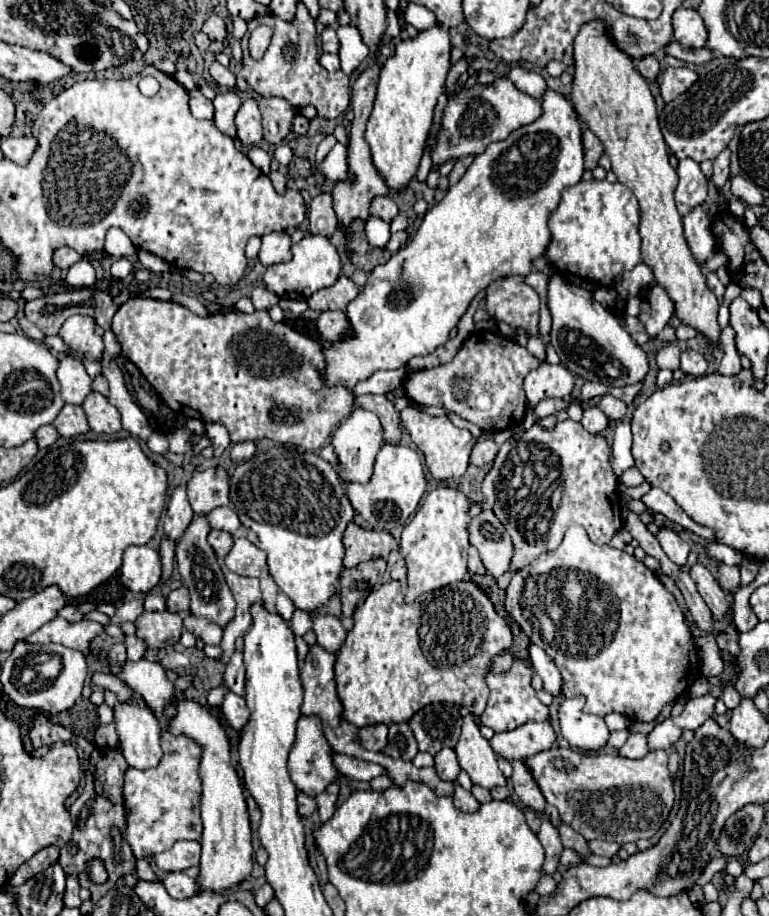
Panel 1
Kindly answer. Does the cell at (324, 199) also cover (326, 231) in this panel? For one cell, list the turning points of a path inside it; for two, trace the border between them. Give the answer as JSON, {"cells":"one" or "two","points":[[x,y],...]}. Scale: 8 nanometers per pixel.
{"cells":"one","points":[[330,226]]}

